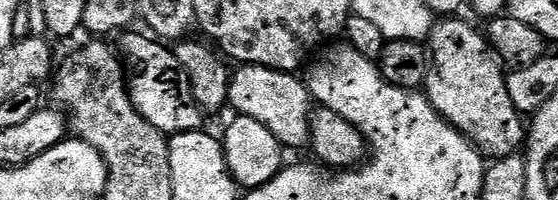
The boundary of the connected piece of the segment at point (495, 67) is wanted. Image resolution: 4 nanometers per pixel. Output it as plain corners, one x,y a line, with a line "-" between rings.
460,19
437,20
428,32
426,96
438,115
467,137
485,158
509,157
525,144
526,125
508,94
508,78
487,36
456,20

